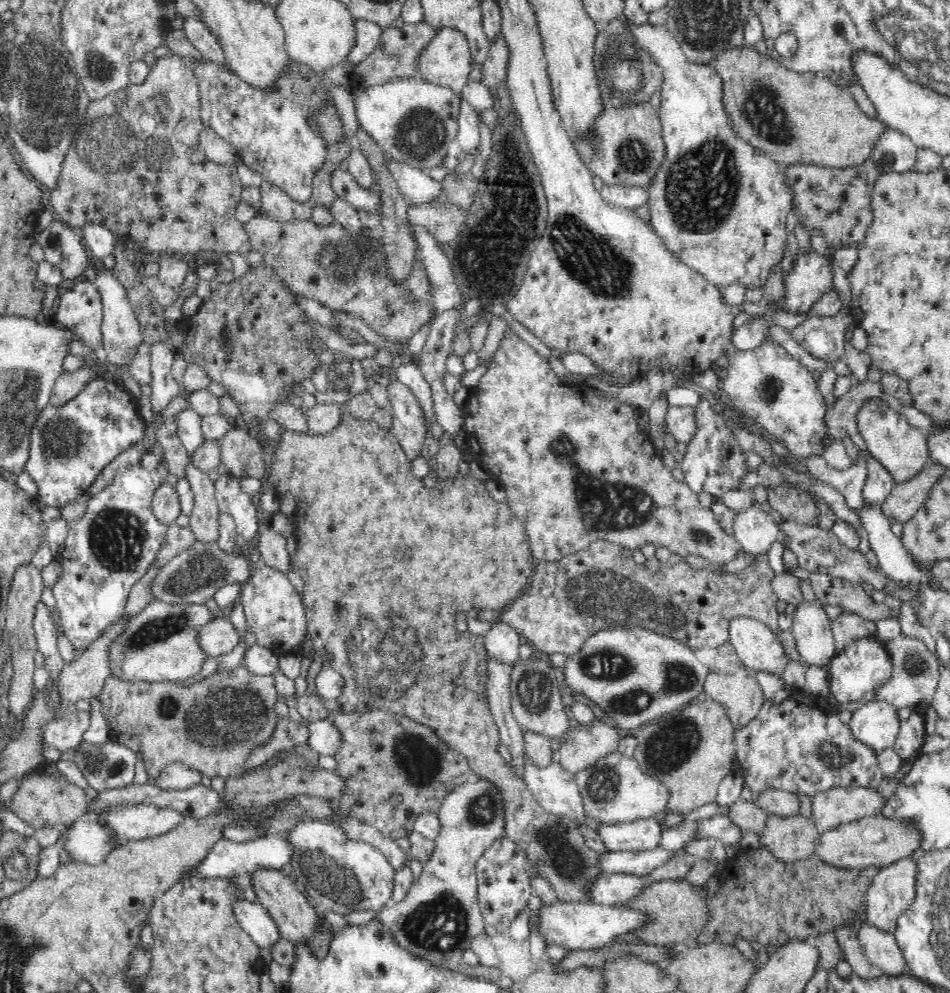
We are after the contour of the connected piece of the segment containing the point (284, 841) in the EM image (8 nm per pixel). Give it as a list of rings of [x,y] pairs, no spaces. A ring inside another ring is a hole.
[[[264,835],[253,841],[237,843],[222,836],[213,844],[204,863],[198,869],[190,871],[188,876],[230,879],[242,874],[252,876],[257,871],[282,871],[284,866],[292,863],[294,852],[296,852],[296,845],[290,839],[279,835]]]

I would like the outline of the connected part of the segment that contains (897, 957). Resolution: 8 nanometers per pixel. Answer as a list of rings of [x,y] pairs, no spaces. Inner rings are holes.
[[[866,920],[857,925],[860,928],[857,933],[860,947],[872,964],[880,967],[886,975],[907,973],[907,964],[894,933],[883,932],[876,924]]]

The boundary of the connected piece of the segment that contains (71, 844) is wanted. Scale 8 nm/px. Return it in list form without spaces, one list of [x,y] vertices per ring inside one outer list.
[[[85,817],[77,819],[63,830],[63,849],[69,854],[69,860],[86,861],[87,864],[98,864],[112,850],[110,840],[113,832],[96,820]]]

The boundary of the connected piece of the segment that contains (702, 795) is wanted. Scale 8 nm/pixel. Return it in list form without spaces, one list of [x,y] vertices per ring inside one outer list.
[[[695,699],[681,710],[642,724],[636,737],[633,759],[640,770],[667,788],[667,810],[684,816],[715,801],[721,780],[732,772],[735,762],[733,724],[725,708],[710,700]]]

